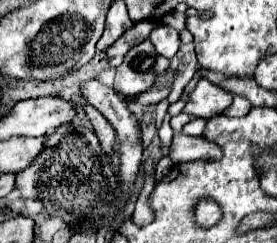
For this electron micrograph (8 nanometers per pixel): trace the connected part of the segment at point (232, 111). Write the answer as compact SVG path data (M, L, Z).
M236 95L236 97L234 97L232 107L228 107L224 115L228 115L228 117L244 117L244 115L248 115L248 111L250 111L250 109L252 109L252 105L248 103L248 99L244 99L244 97Z

